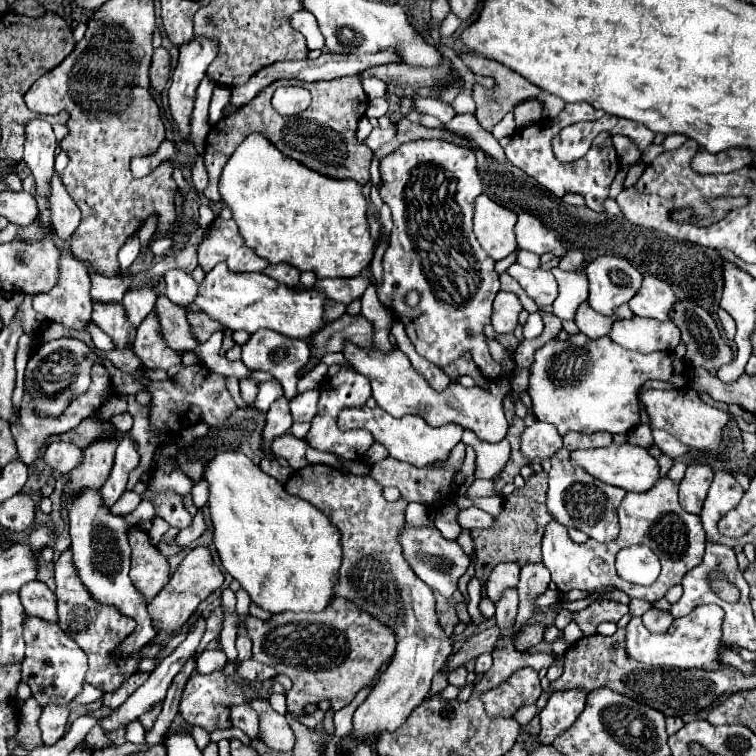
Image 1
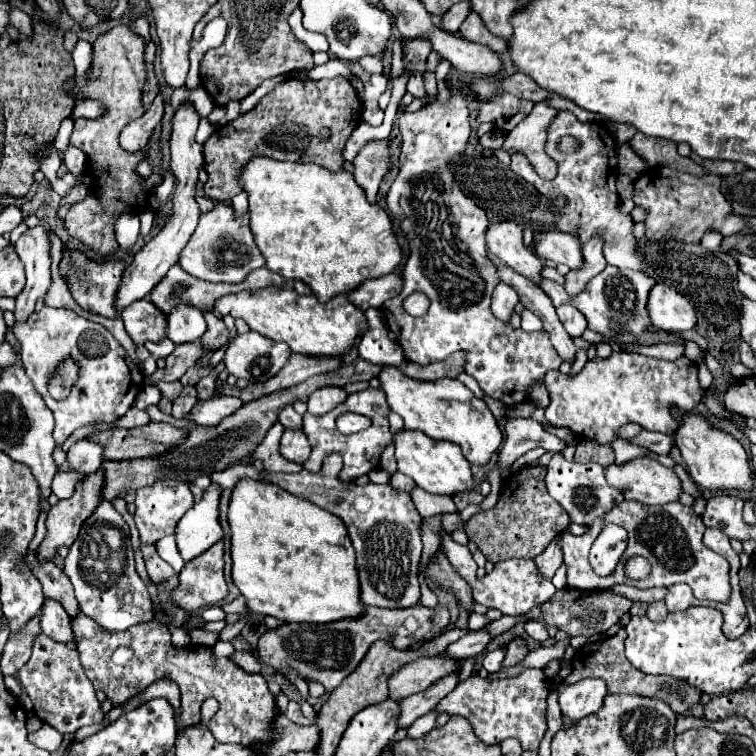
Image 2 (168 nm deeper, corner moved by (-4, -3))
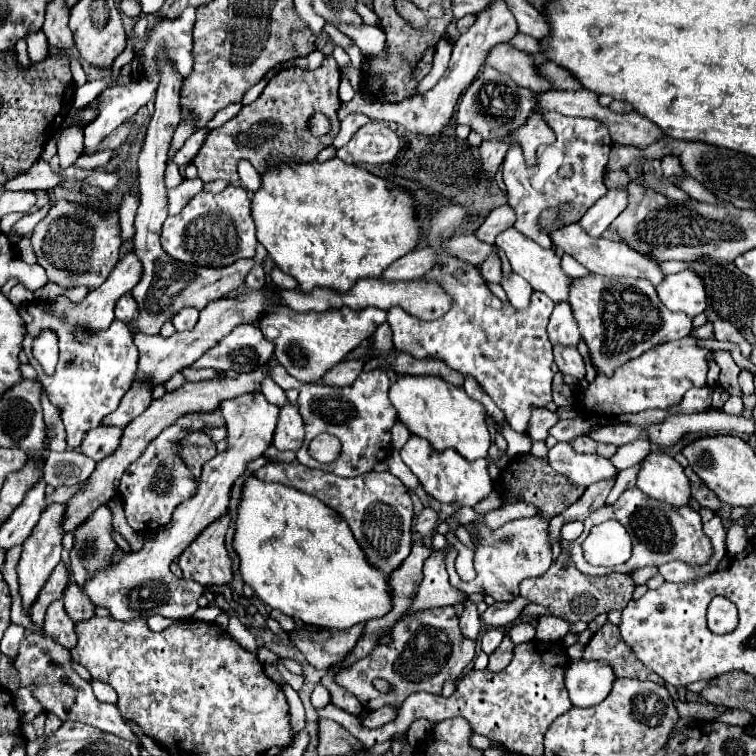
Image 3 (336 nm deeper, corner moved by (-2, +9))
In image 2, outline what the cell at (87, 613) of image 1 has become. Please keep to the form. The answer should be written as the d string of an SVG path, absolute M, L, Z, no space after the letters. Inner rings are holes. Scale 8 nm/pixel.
M81 614L71 624L79 660L87 678L95 690L103 690L115 706L125 704L153 682L171 678L181 692L181 714L175 716L177 728L201 724L201 704L207 698L215 698L219 702L219 710L211 716L207 728L219 742L233 742L241 746L259 744L263 748L273 742L273 722L277 720L279 710L275 696L269 692L261 674L245 672L231 658L215 658L213 650L207 646L173 648L171 633L161 622L135 624L125 632L109 632L95 620ZM117 650L125 650L127 654L121 654L121 658Z

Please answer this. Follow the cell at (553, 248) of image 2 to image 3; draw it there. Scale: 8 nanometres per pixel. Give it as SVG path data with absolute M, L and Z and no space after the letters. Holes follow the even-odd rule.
M569 224L569 226L563 226L563 228L555 228L549 238L551 238L555 248L561 248L565 254L573 256L589 272L605 274L605 276L625 276L625 278L629 278L629 276L631 278L649 278L653 286L657 286L663 280L663 274L653 260L645 258L639 252L633 252L625 244L611 242L607 238L591 238L591 236L587 236L587 232L583 232L583 228L579 228L579 224Z

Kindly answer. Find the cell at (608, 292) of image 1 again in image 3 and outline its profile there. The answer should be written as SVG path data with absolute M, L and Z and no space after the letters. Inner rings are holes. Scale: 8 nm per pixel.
M599 274L575 278L575 284L571 284L569 304L579 322L581 336L589 346L595 368L607 376L611 376L623 362L641 356L653 346L691 334L691 318L679 312L669 312L657 298L649 280Z

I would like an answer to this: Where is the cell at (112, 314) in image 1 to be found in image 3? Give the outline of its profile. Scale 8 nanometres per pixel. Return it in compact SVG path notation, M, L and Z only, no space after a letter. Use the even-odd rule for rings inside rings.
M59 200L35 226L31 242L37 254L37 262L47 270L51 282L59 284L61 288L87 286L91 292L101 286L111 274L113 266L119 260L123 240L119 236L119 218L115 212L99 216L89 208Z

